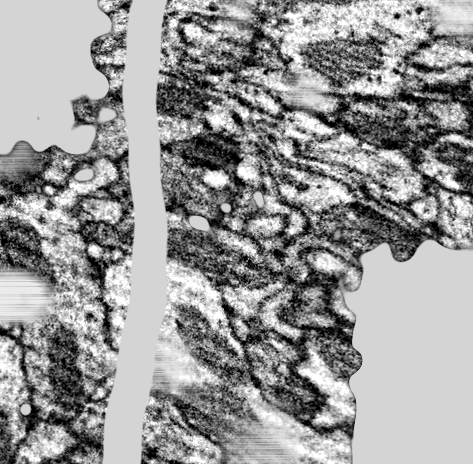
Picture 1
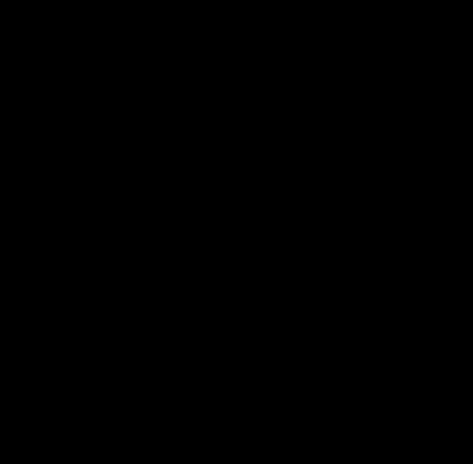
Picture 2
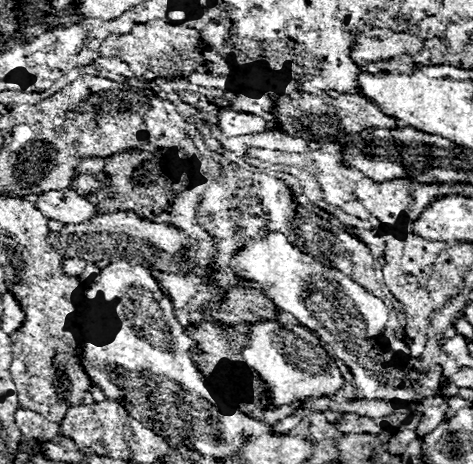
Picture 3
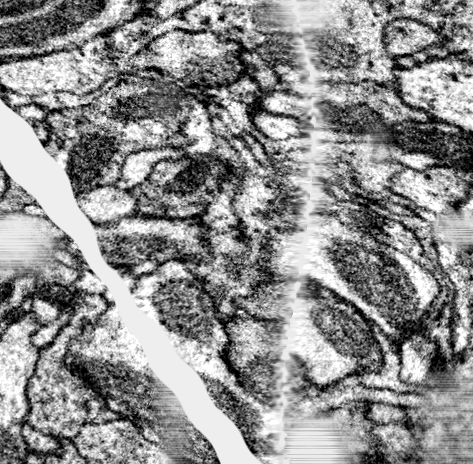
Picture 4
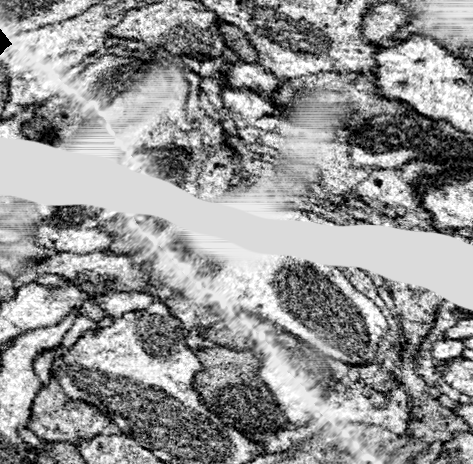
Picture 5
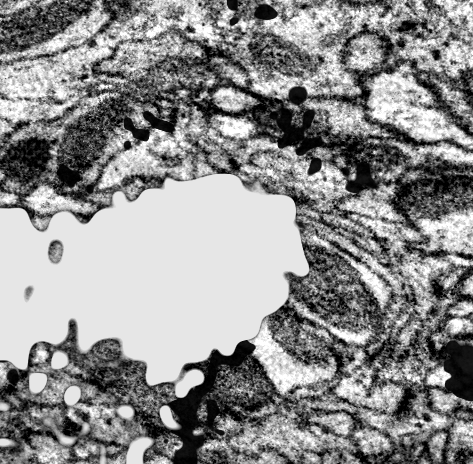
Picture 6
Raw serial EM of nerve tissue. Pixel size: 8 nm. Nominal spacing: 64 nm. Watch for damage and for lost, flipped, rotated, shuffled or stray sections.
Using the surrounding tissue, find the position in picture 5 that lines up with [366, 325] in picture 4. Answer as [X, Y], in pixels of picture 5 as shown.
[330, 363]

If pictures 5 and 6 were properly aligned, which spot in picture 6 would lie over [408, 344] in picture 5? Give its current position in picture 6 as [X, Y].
[424, 324]

